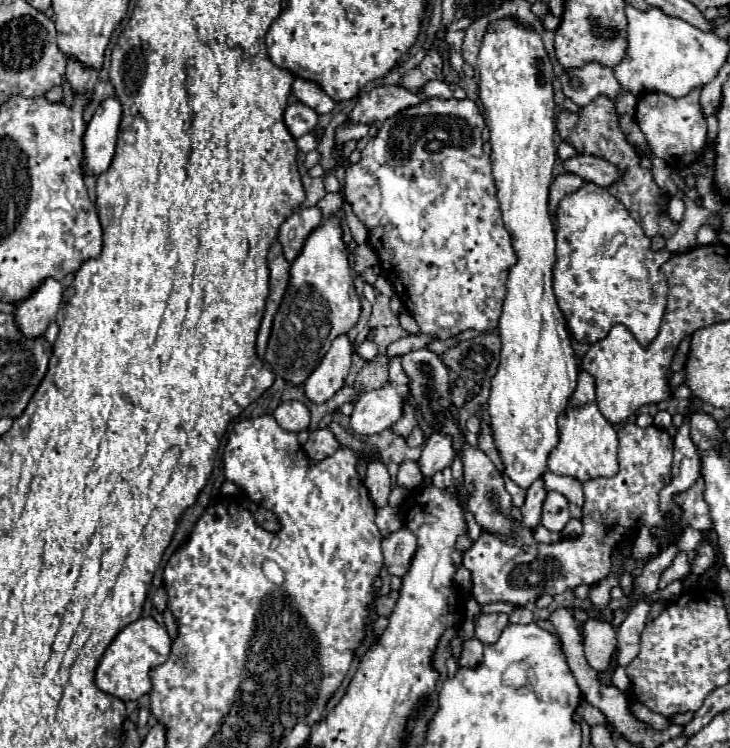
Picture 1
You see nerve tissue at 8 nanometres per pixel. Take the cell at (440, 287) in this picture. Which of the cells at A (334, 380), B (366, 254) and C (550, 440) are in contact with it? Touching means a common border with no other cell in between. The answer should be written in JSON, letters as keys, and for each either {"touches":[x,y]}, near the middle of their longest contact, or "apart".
{"A":"apart","B":{"touches":[375,252]},"C":{"touches":[509,236]}}

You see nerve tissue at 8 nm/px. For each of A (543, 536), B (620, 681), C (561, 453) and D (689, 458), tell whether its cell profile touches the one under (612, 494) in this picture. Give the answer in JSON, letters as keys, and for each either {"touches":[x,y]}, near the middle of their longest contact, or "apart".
{"A":{"touches":[550,542]},"B":"apart","C":{"touches":[617,460]},"D":{"touches":[676,492]}}

